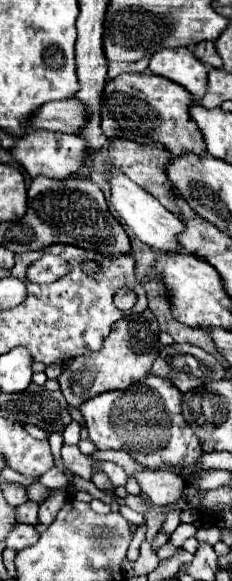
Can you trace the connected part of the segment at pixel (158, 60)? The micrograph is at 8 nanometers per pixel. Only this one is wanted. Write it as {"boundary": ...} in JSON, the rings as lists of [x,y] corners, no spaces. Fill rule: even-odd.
{"boundary":[[[168,47],[152,55],[148,73],[166,77],[184,89],[188,89],[196,101],[206,95],[208,69],[202,61],[194,59],[194,53],[186,47]]]}

